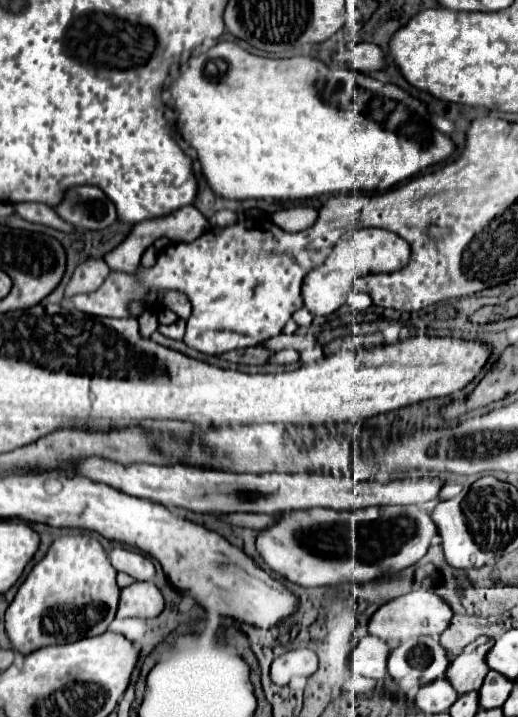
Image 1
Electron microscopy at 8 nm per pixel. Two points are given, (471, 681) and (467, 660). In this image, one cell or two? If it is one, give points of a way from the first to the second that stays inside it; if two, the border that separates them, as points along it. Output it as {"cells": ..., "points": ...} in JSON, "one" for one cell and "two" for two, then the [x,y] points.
{"cells":"one","points":[[473,671]]}

